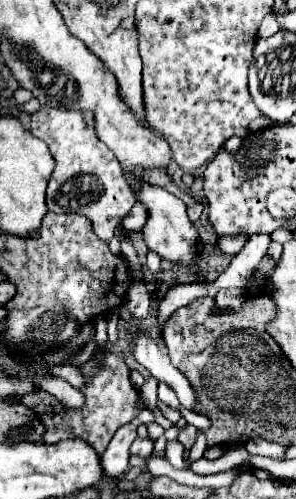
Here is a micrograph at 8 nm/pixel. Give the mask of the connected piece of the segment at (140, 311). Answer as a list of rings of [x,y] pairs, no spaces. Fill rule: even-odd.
[[[133,280],[127,296],[125,296],[125,306],[129,308],[134,319],[141,320],[149,314],[151,297],[145,286],[145,282]]]

